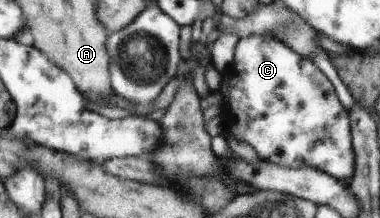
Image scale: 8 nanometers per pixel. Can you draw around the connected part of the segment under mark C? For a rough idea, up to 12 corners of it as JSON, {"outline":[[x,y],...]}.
{"outline":[[273,35],[220,73],[226,133],[258,160],[349,184],[350,118]]}

